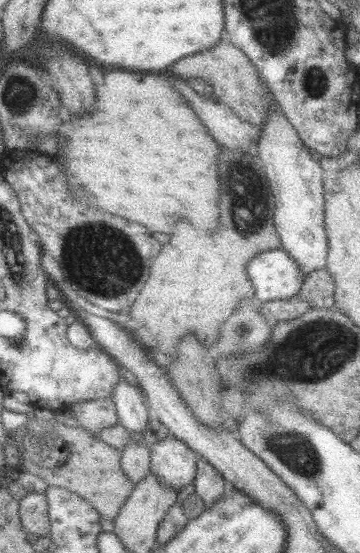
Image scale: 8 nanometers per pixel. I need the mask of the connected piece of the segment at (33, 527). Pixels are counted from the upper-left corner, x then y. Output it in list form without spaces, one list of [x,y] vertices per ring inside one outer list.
[[[46,492],[27,494],[20,504],[22,505],[22,520],[28,532],[41,537],[51,537],[53,524]]]

